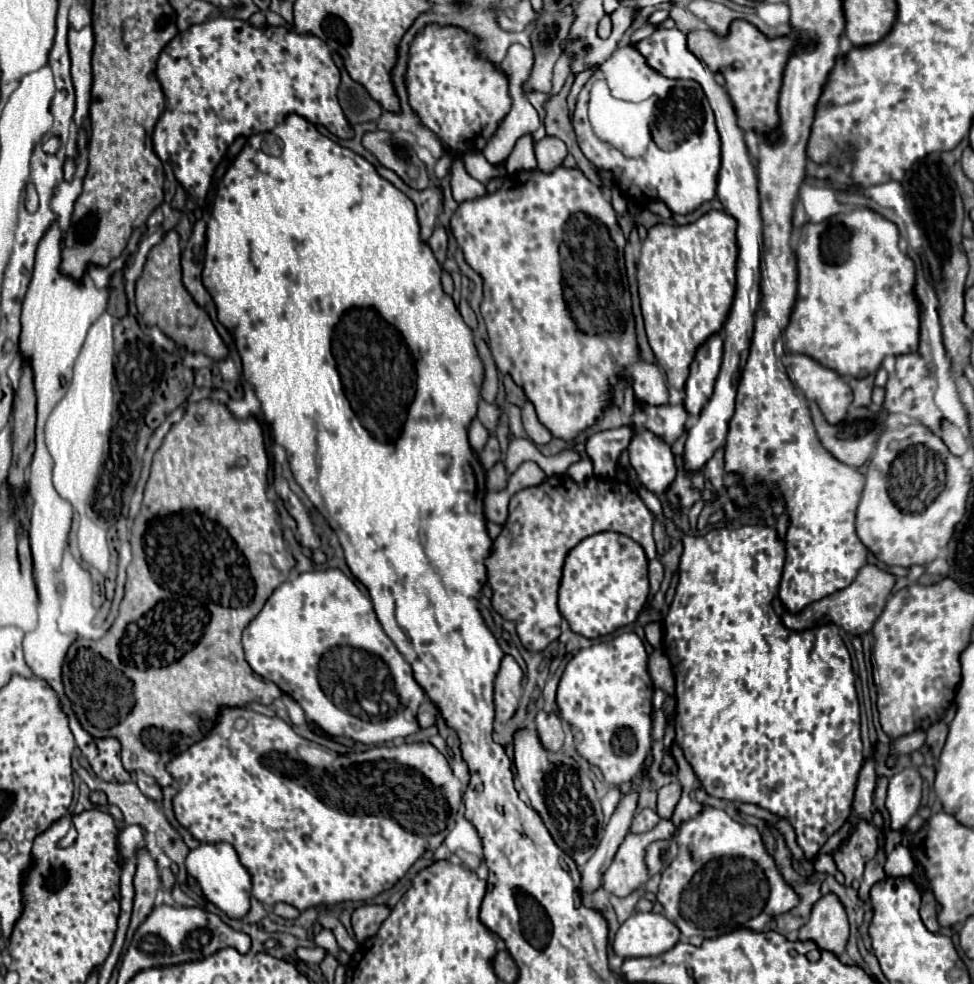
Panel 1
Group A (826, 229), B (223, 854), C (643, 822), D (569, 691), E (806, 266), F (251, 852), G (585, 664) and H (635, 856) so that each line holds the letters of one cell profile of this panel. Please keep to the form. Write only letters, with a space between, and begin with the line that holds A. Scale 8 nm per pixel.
A E
B
C
D G
F
H

